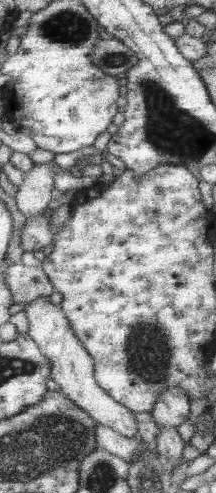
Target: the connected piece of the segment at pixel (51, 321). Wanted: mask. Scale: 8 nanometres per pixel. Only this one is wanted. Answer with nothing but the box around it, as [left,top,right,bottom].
[23,297,140,439]

